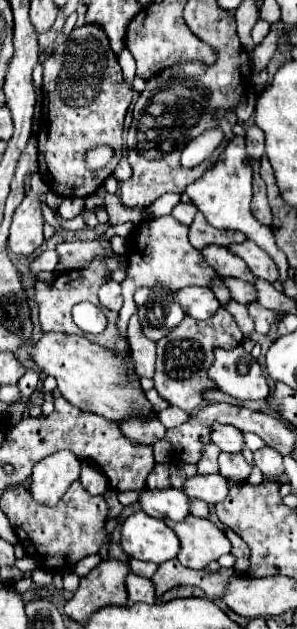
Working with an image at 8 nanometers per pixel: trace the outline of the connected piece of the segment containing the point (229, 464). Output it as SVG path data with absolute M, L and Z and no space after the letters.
M220 452L218 456L218 464L220 464L220 472L224 478L236 478L236 480L246 480L252 472L252 466L244 460L242 454L228 454L228 452Z

